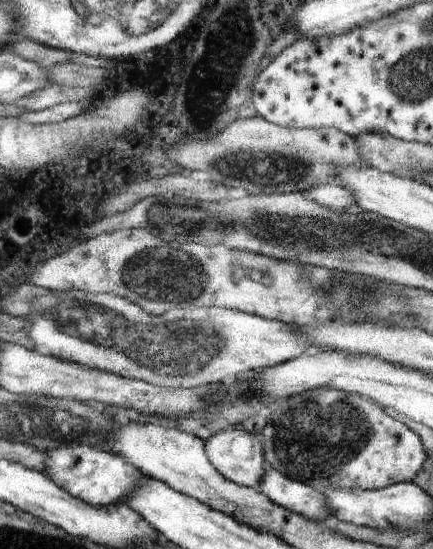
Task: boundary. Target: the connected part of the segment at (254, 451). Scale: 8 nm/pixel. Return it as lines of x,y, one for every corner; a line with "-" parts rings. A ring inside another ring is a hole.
240,427
229,430
214,430
214,428
210,428
209,431
209,435
206,435
203,439
206,458
210,459
214,470
220,472
222,478
226,478
230,482
258,491
262,476
266,473
264,456
262,456
263,444
260,444
260,440
256,440
256,436
252,436
246,431
240,432

